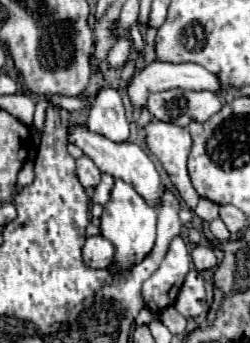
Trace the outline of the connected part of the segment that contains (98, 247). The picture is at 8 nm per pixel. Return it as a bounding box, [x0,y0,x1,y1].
[83,237,113,269]

